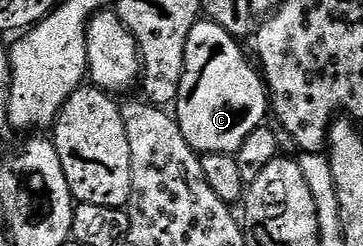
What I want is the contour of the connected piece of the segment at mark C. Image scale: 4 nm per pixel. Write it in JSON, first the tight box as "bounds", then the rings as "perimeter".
{"bounds":[176,20,268,155],"perimeter":[[[199,20],[188,36],[184,76],[176,87],[176,117],[184,140],[199,155],[235,155],[250,133],[267,121],[268,87],[263,75],[250,67],[238,46],[239,39],[209,20]]]}

